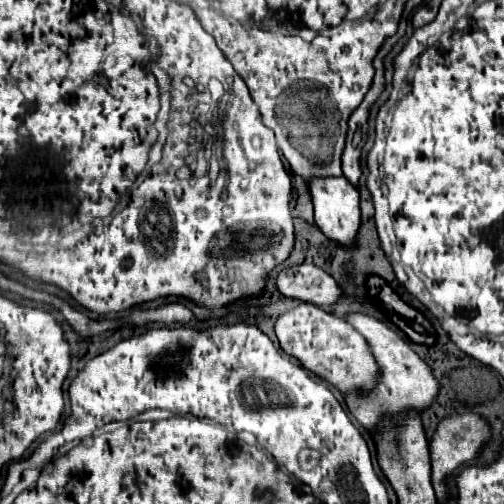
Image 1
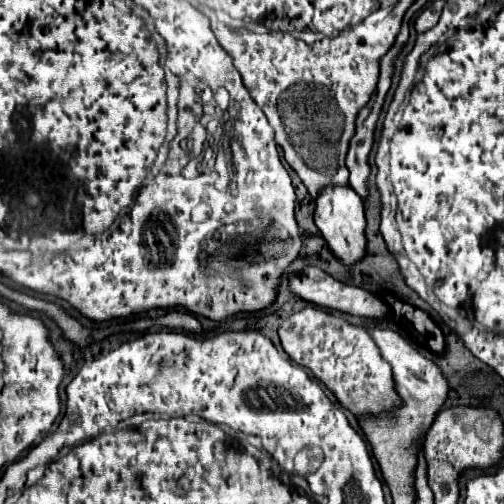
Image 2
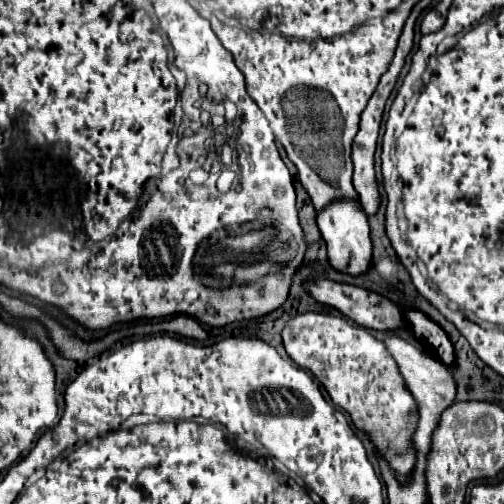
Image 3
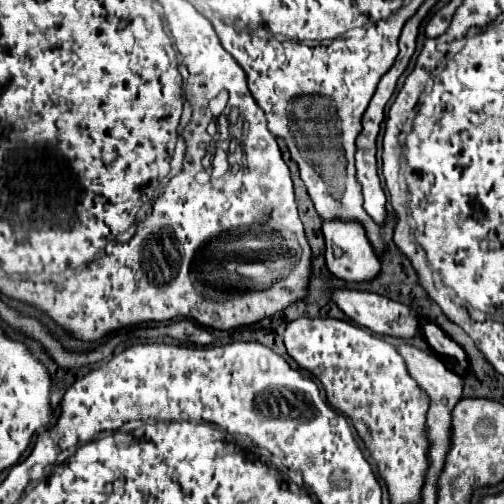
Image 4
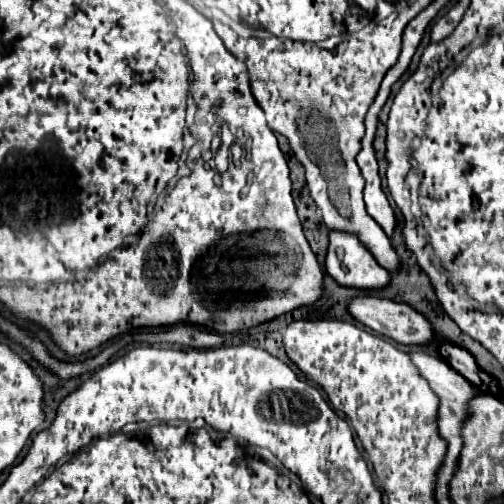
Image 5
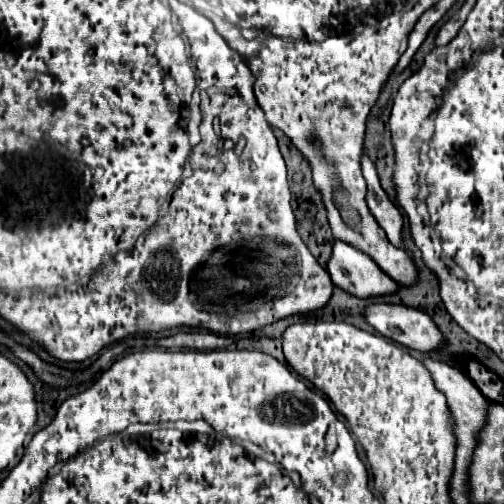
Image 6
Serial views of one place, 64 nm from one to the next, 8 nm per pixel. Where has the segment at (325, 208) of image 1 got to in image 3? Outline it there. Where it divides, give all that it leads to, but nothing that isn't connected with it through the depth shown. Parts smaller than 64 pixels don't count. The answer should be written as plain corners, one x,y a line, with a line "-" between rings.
336,198
332,200
322,212
316,216
318,228
322,232
322,238
328,246
328,258
330,264
346,274
364,274
370,268
372,258
372,242
370,242
370,228
364,214
364,208
360,208
360,202
354,198

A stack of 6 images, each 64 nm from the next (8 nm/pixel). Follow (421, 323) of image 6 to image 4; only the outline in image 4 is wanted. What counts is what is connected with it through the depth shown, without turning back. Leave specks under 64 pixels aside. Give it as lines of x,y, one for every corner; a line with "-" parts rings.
336,288
332,290
332,302
340,306
340,310
354,320
358,326
364,326
372,330
374,334
386,334
394,338
412,338
418,334
418,316
412,314
404,304
394,302
386,296
374,294
374,292
362,292
362,290
350,290
350,288

